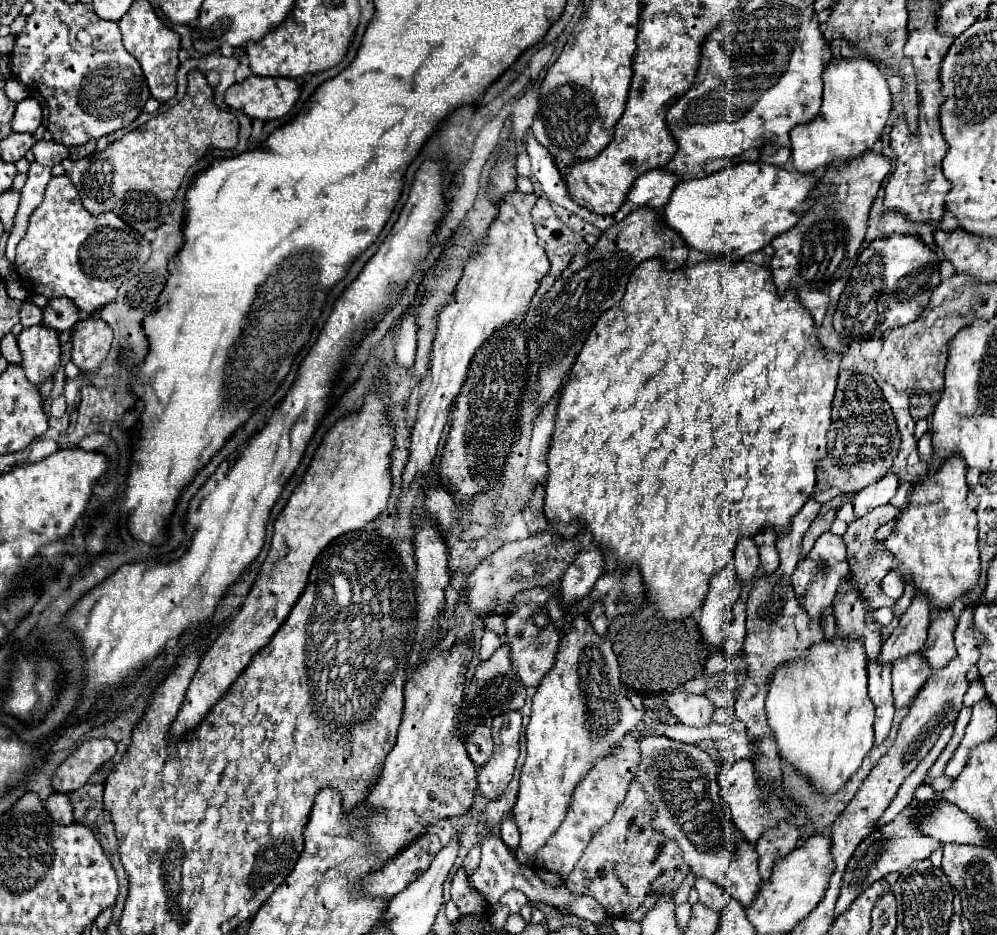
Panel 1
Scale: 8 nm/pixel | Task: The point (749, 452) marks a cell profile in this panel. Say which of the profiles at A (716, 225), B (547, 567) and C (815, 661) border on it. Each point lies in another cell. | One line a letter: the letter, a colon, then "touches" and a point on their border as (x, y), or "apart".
A: touches (725, 258)
B: touches (561, 536)
C: apart

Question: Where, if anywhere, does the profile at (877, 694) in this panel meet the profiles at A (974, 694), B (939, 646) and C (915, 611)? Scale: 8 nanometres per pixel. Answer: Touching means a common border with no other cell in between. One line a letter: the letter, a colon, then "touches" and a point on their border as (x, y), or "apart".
A: apart
B: apart
C: touches (882, 663)

